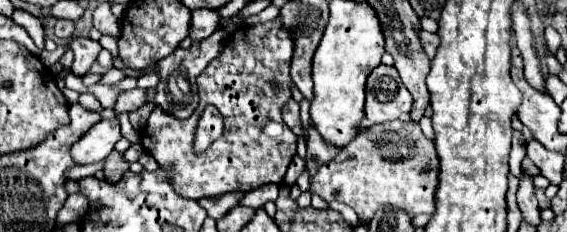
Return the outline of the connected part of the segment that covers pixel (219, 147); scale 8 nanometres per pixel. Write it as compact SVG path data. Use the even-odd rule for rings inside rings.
M280 18L270 20L260 26L250 26L250 28L238 28L236 32L230 34L224 50L210 62L210 66L204 70L204 74L198 76L198 94L200 94L200 106L196 108L196 114L192 114L188 120L176 120L168 118L162 110L154 110L148 118L148 124L142 132L142 144L146 152L150 152L160 168L170 170L172 174L172 186L178 190L176 194L200 200L208 196L222 196L228 192L250 192L254 188L260 188L264 184L282 184L284 174L292 158L296 156L296 136L292 130L284 124L280 118L282 106L292 98L292 78L290 78L290 58L294 52L294 40L292 32L280 22ZM272 82L278 82L278 88L272 88ZM206 106L218 108L218 112L224 118L224 134L210 146L208 150L196 154L192 144L194 144L194 134L198 120L204 112Z

